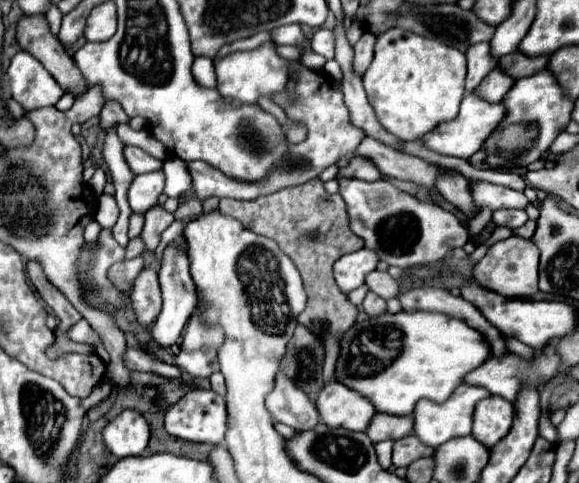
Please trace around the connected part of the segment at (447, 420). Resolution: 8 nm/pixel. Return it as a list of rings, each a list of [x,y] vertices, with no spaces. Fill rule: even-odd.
[[[459,385],[455,389],[455,393],[445,401],[445,403],[435,403],[435,401],[427,401],[427,399],[421,399],[417,405],[415,405],[415,411],[413,411],[413,419],[415,419],[415,429],[413,433],[429,447],[439,447],[443,445],[445,441],[453,439],[453,437],[465,437],[465,435],[471,435],[471,423],[473,423],[473,411],[475,411],[475,405],[485,399],[485,397],[491,397],[491,393],[487,389],[481,389],[481,387],[475,387],[475,385]]]

